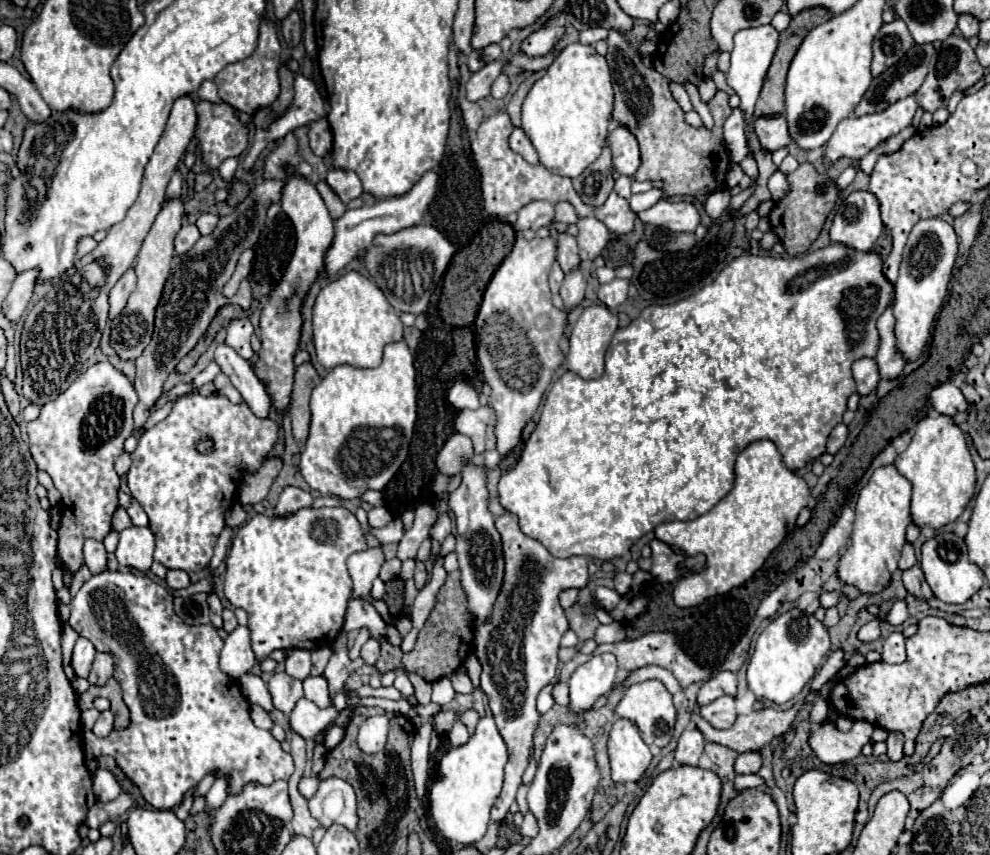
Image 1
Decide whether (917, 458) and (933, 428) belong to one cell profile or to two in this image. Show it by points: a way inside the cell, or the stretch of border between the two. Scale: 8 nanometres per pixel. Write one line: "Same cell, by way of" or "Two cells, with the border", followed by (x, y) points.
Same cell, by way of (915, 455)

